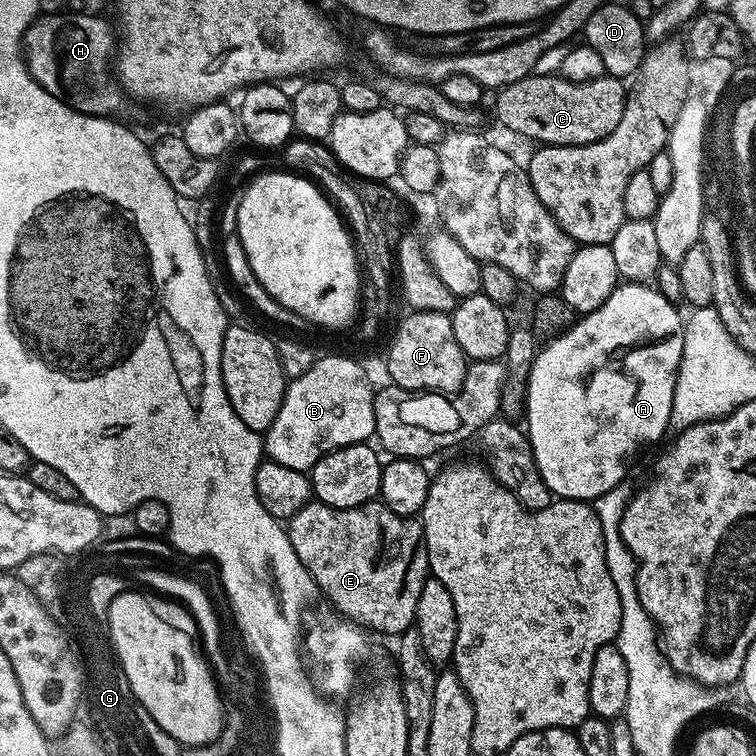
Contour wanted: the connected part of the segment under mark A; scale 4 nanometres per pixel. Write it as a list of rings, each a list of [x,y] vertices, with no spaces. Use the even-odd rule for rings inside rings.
[[[621,283],[598,306],[598,310],[585,312],[567,330],[559,333],[555,338],[549,339],[544,349],[542,347],[535,353],[535,360],[527,369],[527,395],[526,395],[526,431],[528,441],[534,450],[534,462],[542,474],[542,482],[552,492],[553,497],[562,500],[582,500],[585,502],[595,502],[599,496],[605,496],[610,490],[621,487],[625,483],[624,471],[627,470],[627,460],[635,454],[639,448],[644,448],[647,444],[652,444],[655,440],[660,440],[664,436],[664,431],[669,431],[672,423],[672,407],[674,406],[674,386],[676,385],[676,375],[682,362],[682,350],[684,349],[684,326],[685,317],[680,317],[680,312],[659,292],[652,288],[651,283],[629,284]]]

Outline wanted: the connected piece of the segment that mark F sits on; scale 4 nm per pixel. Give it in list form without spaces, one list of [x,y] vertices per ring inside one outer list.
[[[446,312],[407,313],[409,316],[396,328],[396,341],[386,353],[388,379],[397,388],[417,394],[422,392],[439,392],[456,394],[465,387],[468,378],[469,359],[462,346],[454,338],[452,318]]]

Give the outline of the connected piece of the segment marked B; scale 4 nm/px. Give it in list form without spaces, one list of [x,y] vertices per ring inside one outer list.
[[[324,356],[321,360],[320,357],[313,359],[312,365],[300,377],[287,381],[278,418],[274,418],[268,431],[263,433],[262,443],[267,459],[290,466],[290,470],[311,473],[321,456],[330,454],[335,448],[371,441],[375,435],[374,388],[364,374],[361,361],[348,356]]]

